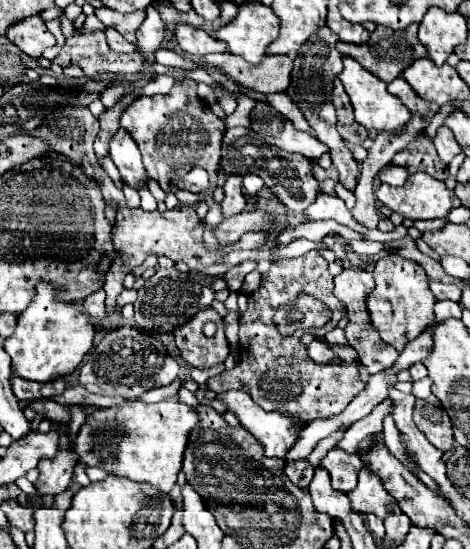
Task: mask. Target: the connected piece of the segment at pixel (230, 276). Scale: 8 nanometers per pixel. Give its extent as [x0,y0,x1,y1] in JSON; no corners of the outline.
[223,261,257,291]

